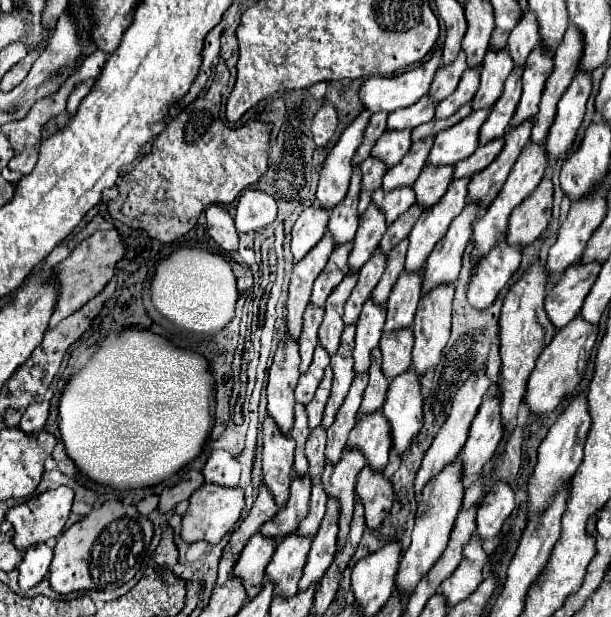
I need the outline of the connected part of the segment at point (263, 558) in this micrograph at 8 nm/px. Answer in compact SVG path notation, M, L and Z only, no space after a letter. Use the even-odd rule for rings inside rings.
M257 532L247 542L247 548L243 548L233 568L233 576L239 578L241 584L245 586L249 600L255 598L263 588L263 572L275 552L275 546L277 546L275 540L267 540Z

